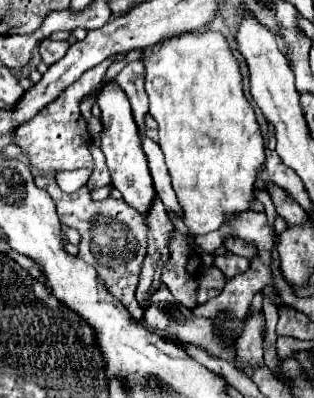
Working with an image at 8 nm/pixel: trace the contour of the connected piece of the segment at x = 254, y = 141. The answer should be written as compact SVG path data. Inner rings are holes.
M183 32L143 48L145 90L149 94L149 114L159 124L159 146L173 178L173 190L183 208L183 222L191 234L217 230L235 212L249 210L255 178L265 162L265 144L251 102L243 94L243 76L221 32Z

